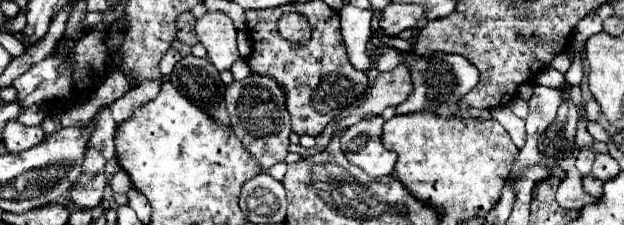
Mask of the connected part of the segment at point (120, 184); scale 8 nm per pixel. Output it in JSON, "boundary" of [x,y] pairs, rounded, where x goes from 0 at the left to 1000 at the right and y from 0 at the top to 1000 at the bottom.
{"boundary":[[[188,760],[188,769],[175,796],[175,822],[178,822],[178,840],[181,840],[184,858],[204,858],[204,849],[210,840],[210,804],[207,804],[207,787],[204,787],[200,760]]]}

